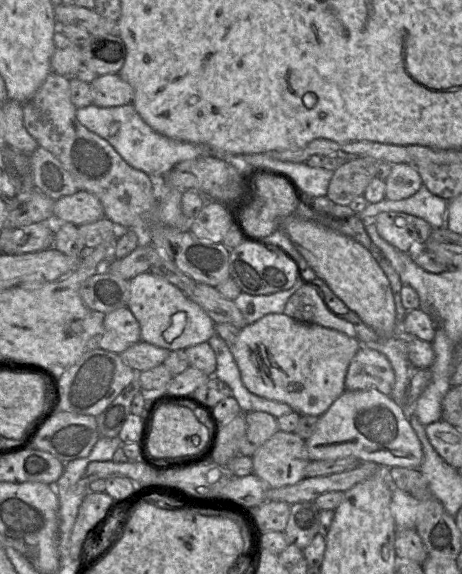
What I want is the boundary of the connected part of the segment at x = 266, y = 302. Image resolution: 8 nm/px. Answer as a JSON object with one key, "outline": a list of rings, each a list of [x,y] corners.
{"outline":[[[297,277],[294,285],[284,291],[268,295],[250,295],[240,292],[234,299],[234,304],[243,314],[247,324],[251,324],[270,313],[283,313],[287,300],[304,283],[301,277]]]}

